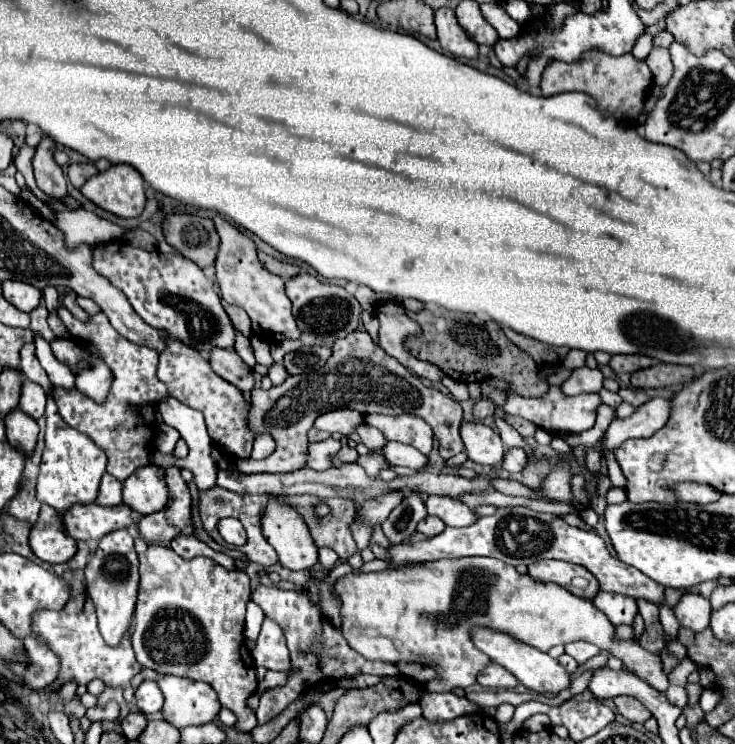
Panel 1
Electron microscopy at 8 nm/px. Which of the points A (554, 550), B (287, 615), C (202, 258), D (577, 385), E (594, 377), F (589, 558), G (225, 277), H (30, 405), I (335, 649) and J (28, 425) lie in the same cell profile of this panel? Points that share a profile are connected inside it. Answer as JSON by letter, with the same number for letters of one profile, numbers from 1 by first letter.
{"A":1,"B":2,"C":3,"D":4,"E":4,"F":1,"G":5,"H":6,"I":2,"J":7}

